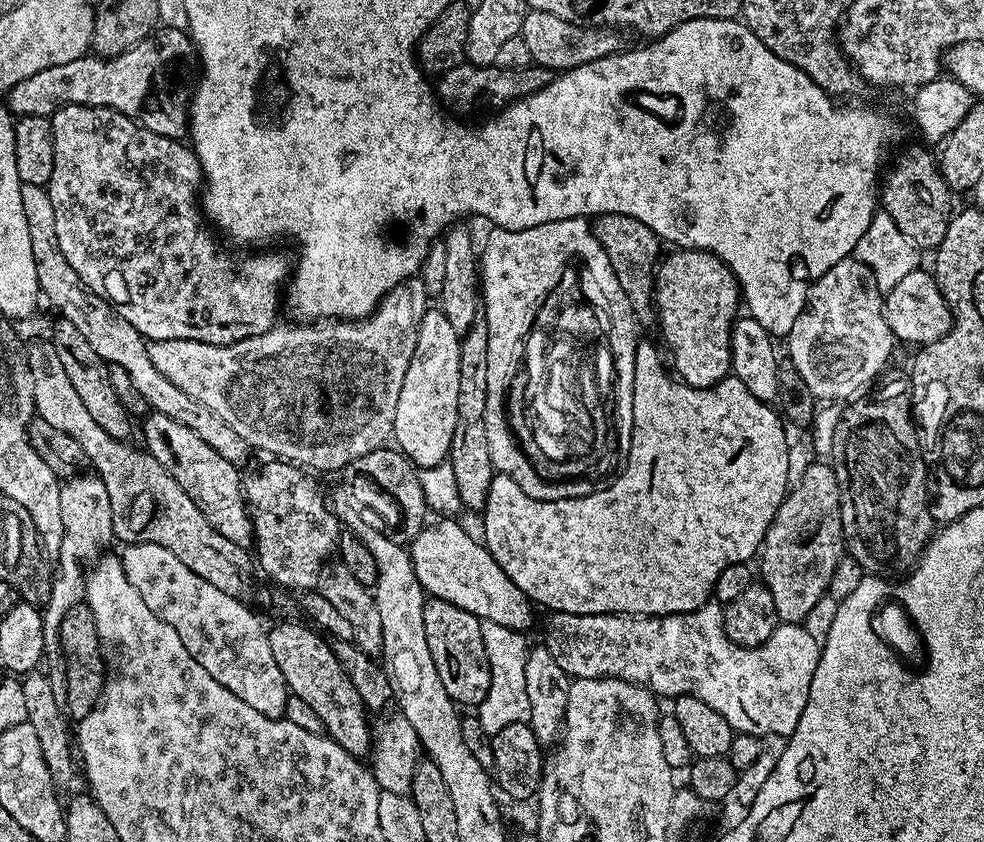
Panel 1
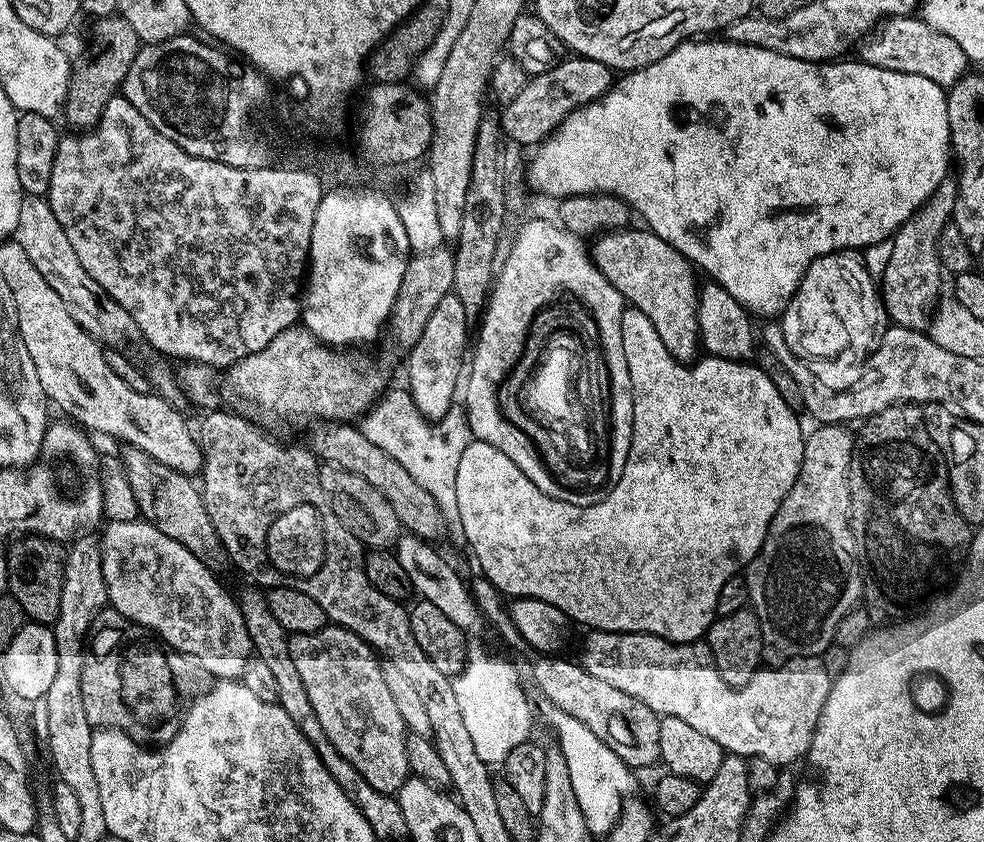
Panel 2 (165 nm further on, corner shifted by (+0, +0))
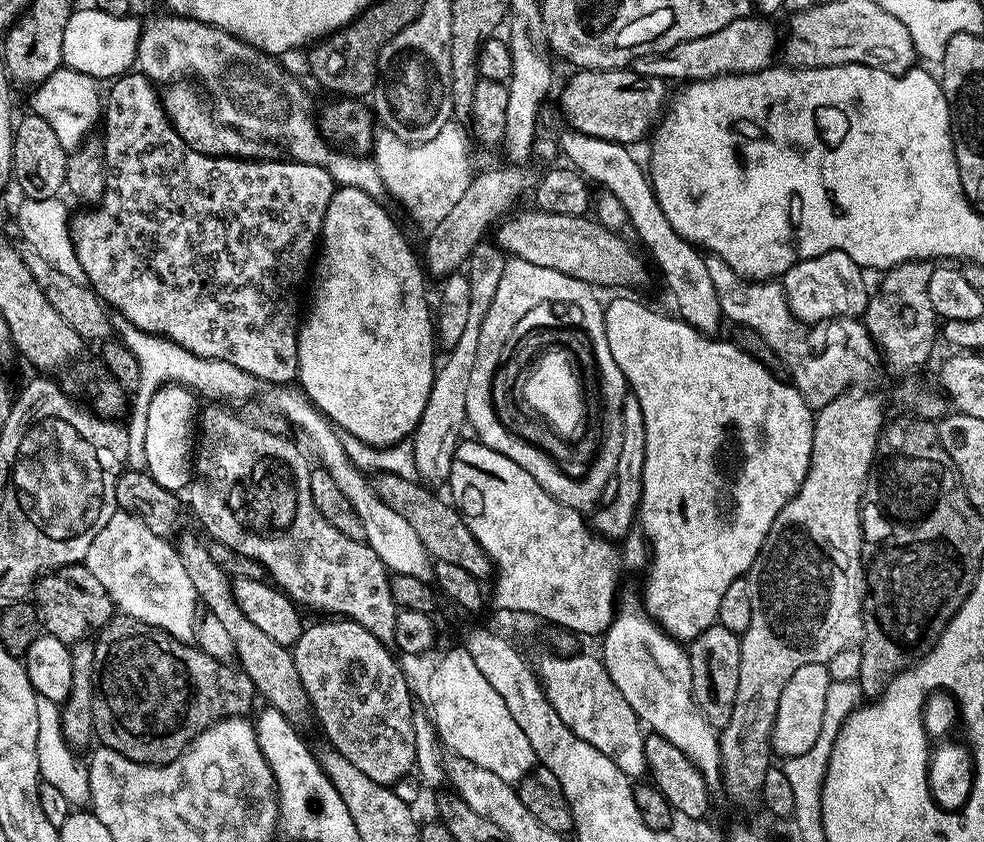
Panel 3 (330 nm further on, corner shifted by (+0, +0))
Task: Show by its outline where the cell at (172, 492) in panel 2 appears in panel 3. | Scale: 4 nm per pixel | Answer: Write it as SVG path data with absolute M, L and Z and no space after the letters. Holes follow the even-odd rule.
M184 536L180 541L175 541L174 547L182 558L182 566L186 566L186 574L190 574L190 582L194 582L199 603L215 614L218 622L222 622L222 627L230 633L230 642L234 642L236 651L235 659L252 680L259 699L264 700L267 707L277 708L291 724L303 725L303 720L310 716L310 705L306 686L302 686L302 678L298 678L298 666L294 666L291 648L274 642L274 638L258 630L258 626L254 626L254 622L242 614L232 593L232 580L207 547L203 548L192 536Z

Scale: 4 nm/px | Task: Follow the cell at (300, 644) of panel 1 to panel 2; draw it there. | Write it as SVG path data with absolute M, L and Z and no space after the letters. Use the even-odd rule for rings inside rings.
M326 626L314 634L292 636L290 658L294 658L302 686L306 686L306 695L310 697L310 706L314 706L314 714L318 714L318 722L322 722L322 730L326 730L326 738L330 738L334 750L338 750L338 754L342 754L342 758L346 758L346 762L350 762L350 766L354 766L374 790L387 796L399 792L410 775L406 758L406 738L410 733L386 686L384 664L373 648L348 628Z

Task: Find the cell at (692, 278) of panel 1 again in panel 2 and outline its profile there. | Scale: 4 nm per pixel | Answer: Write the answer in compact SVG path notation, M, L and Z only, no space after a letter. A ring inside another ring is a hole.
M629 226L597 235L590 244L594 266L604 275L606 282L618 290L624 301L642 310L642 314L654 322L662 346L670 350L675 360L695 361L702 347L696 313L698 281L694 265L674 250L674 246L658 238L658 234L640 228Z

